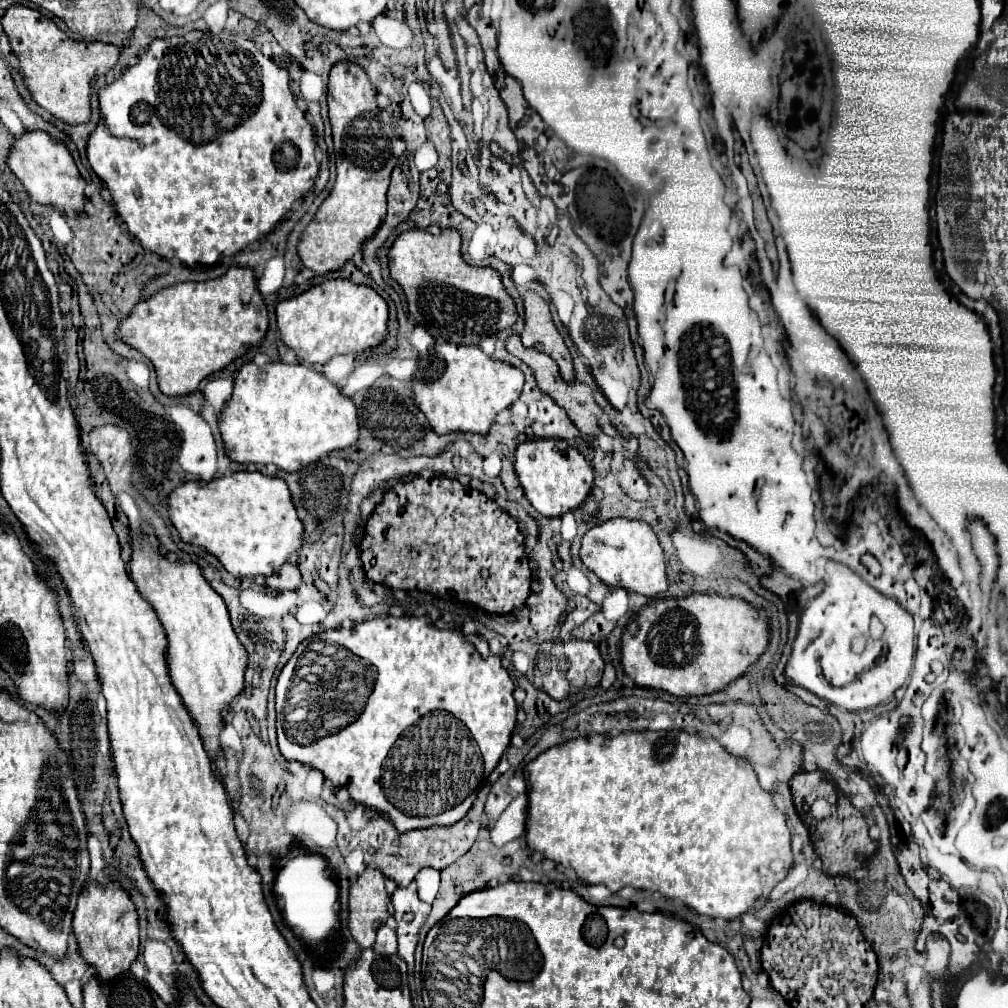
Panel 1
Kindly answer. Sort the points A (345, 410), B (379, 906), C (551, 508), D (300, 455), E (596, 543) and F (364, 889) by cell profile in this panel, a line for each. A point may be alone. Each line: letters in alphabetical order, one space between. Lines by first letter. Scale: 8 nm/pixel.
A D
B F
C
E

